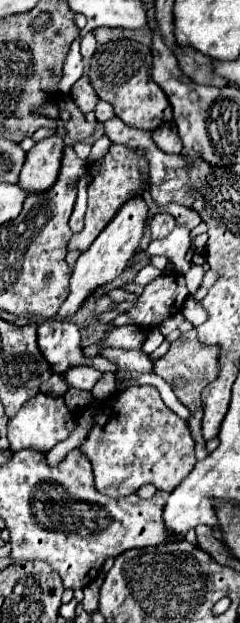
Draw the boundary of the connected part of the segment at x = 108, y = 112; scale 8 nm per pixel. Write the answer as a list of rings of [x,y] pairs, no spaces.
[[[98,101],[94,113],[96,113],[98,121],[108,121],[110,117],[114,117],[114,107],[110,107],[108,101]]]

